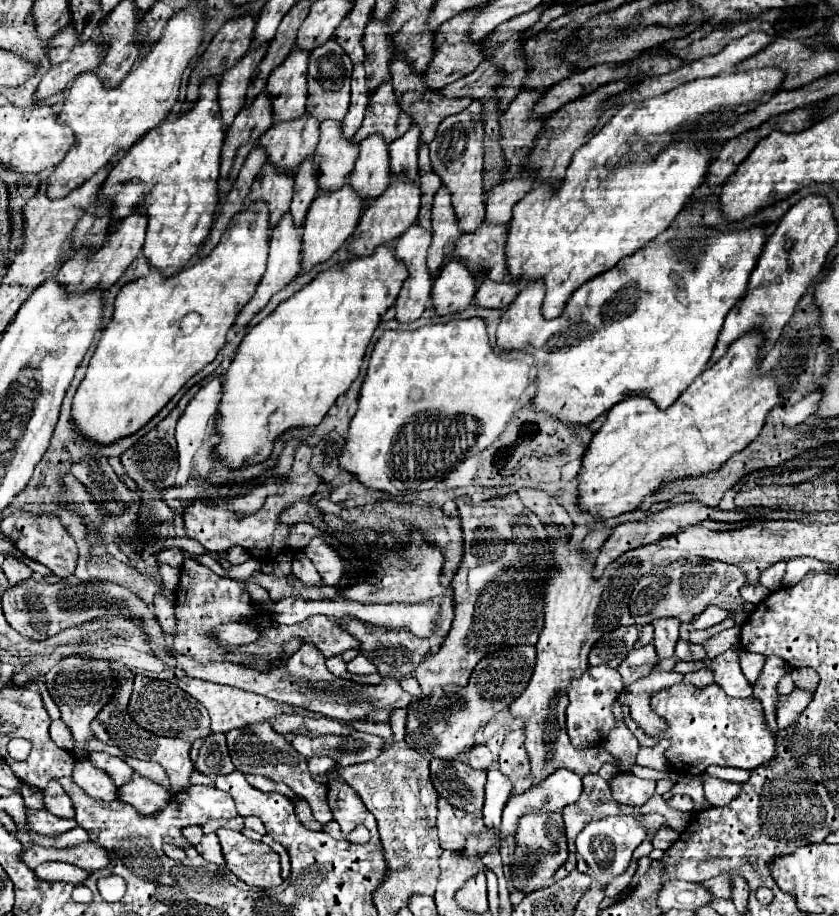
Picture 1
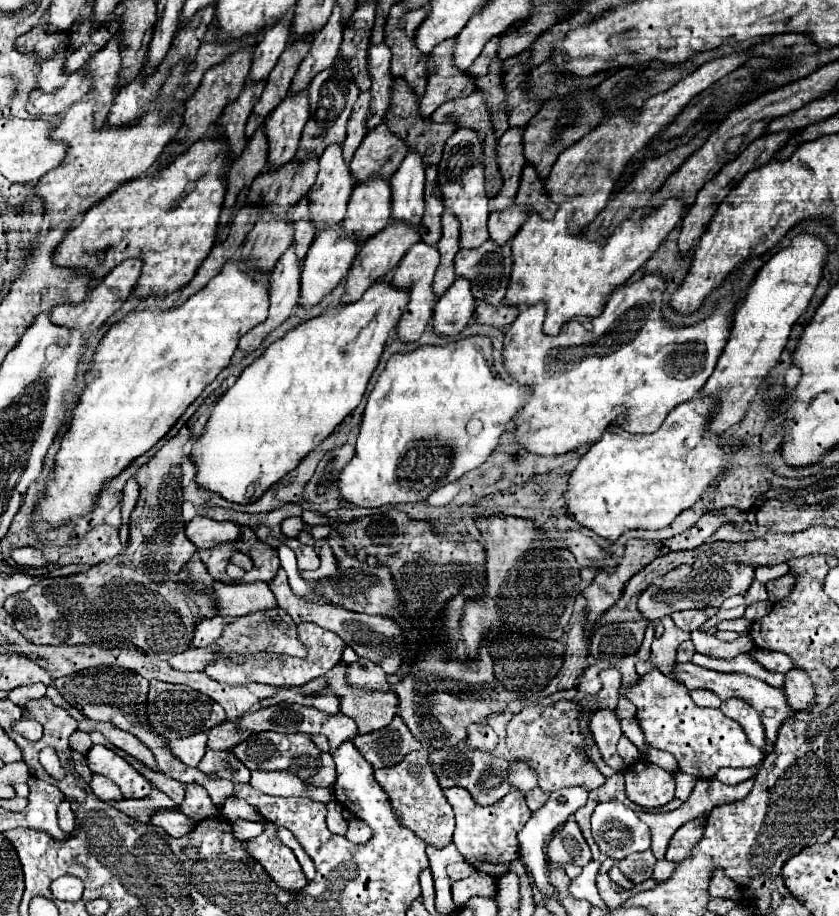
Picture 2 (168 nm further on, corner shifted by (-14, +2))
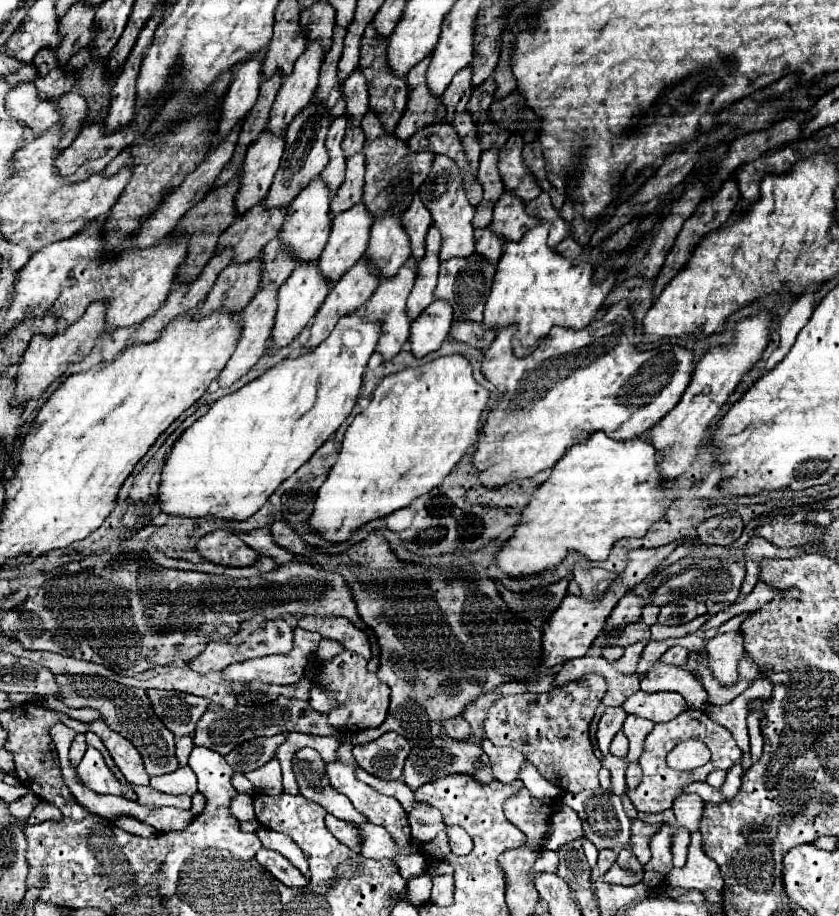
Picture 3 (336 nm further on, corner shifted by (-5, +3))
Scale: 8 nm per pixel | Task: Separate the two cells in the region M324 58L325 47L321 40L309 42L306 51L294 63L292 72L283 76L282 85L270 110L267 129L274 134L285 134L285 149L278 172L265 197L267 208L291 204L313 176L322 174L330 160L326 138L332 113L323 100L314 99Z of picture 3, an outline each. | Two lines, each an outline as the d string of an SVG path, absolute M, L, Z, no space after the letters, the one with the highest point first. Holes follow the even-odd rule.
M321 40L309 42L306 51L294 63L292 72L283 76L270 110L267 129L274 134L285 134L291 119L314 99L324 58L325 47Z
M313 99L306 107L291 119L285 131L285 149L280 167L274 175L273 183L265 197L267 208L289 205L294 201L299 191L306 187L307 182L313 176L322 174L326 164L330 160L329 148L326 145L327 134L329 134L332 113L323 100Z

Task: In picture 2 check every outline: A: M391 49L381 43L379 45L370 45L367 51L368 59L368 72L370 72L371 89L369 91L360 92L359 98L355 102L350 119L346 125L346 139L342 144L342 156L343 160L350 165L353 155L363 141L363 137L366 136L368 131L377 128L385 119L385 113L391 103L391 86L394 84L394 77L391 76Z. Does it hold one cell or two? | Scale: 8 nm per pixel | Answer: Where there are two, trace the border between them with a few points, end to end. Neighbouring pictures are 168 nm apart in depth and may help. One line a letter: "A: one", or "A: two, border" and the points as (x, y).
A: two, border (368, 91), (370, 102), (365, 117), (365, 129), (367, 131)

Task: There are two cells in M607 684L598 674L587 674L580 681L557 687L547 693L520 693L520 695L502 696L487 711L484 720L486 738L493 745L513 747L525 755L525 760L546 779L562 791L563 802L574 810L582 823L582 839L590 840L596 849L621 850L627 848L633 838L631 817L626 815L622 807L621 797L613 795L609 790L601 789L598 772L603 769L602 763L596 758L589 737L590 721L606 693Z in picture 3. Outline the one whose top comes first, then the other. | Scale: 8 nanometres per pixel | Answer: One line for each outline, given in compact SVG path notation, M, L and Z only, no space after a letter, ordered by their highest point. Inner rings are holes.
M598 674L557 687L547 693L520 693L502 696L487 711L486 738L493 745L513 747L525 755L531 766L562 792L581 793L601 789L598 772L603 769L589 737L590 721L606 693L607 684Z
M603 789L581 793L562 792L562 796L563 802L577 813L582 823L582 839L590 840L598 850L621 850L629 846L633 838L632 820L622 807L621 797Z

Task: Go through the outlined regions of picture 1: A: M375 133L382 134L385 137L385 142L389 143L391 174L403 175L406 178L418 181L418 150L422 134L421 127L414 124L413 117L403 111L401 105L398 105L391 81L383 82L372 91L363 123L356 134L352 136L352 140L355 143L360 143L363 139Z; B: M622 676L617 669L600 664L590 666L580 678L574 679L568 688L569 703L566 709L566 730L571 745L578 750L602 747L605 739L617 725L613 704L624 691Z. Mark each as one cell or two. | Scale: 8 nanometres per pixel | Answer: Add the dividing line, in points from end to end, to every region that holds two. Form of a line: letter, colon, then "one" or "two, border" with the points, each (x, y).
A: two, border (413, 124), (401, 134), (389, 143)
B: one

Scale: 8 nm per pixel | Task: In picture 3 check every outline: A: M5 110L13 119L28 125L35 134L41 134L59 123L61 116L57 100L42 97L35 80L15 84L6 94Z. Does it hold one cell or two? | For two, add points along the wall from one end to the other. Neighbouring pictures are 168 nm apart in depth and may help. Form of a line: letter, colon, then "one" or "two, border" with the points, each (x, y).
A: one

